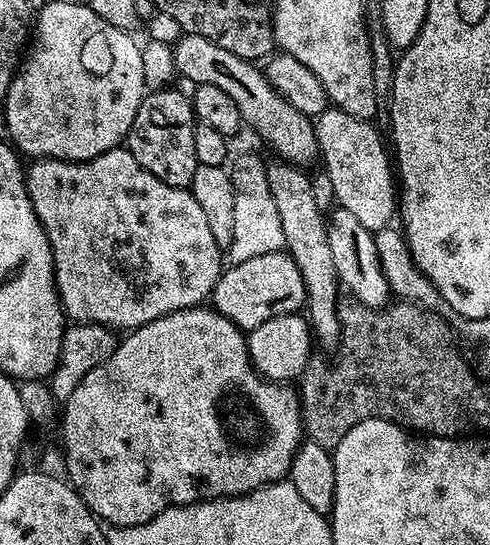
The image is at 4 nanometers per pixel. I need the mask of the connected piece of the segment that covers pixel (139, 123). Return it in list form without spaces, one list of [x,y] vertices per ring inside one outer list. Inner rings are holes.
[[[171,86],[162,91],[147,91],[140,102],[140,110],[136,110],[136,118],[128,130],[124,146],[160,182],[168,182],[168,186],[189,189],[193,175],[198,168],[196,158],[196,138],[194,137],[194,105],[191,97],[177,92]]]

